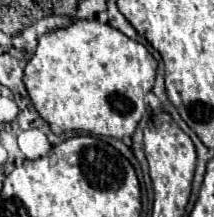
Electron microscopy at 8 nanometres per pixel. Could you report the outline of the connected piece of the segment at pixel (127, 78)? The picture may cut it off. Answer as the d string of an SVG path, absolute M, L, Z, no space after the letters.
M96 19L74 21L66 29L50 31L40 37L34 57L24 69L24 85L30 93L30 99L40 113L40 117L50 125L50 129L60 135L64 131L84 131L90 135L108 135L122 139L132 135L138 121L142 119L146 105L142 97L152 91L156 77L156 61L148 49L114 27L100 23Z

